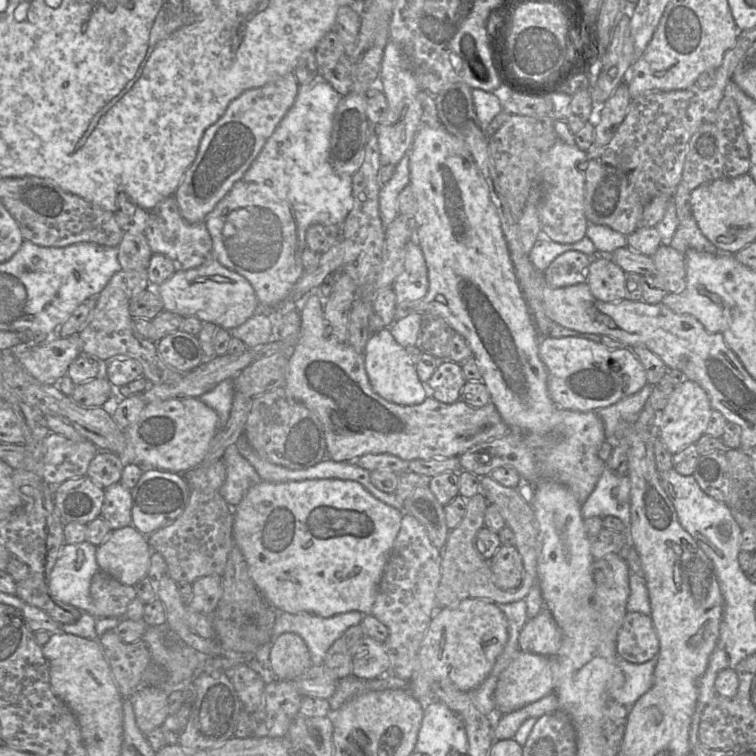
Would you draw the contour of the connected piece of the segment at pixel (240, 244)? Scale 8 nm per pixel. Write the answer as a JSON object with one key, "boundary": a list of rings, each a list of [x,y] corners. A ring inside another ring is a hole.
{"boundary":[[[317,78],[307,85],[299,85],[298,94],[293,106],[281,120],[273,134],[267,140],[262,151],[246,172],[246,174],[234,185],[231,191],[216,205],[213,211],[204,221],[213,241],[214,258],[224,267],[237,272],[245,277],[252,285],[259,301],[259,311],[250,317],[242,325],[232,328],[229,331],[232,337],[242,340],[247,349],[262,346],[272,342],[272,310],[277,307],[289,294],[294,284],[305,272],[302,254],[307,247],[306,231],[313,224],[320,224],[325,227],[341,228],[347,215],[353,207],[352,176],[336,173],[328,162],[328,148],[333,127],[333,118],[336,108],[341,100],[341,95],[322,78]]]}

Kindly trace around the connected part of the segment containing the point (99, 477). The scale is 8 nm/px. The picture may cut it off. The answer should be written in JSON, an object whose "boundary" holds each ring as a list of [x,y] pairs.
{"boundary":[[[99,451],[90,462],[86,476],[98,486],[107,488],[120,481],[124,466],[117,454]]]}

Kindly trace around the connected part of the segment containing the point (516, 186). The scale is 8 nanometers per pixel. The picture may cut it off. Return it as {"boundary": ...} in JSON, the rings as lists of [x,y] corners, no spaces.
{"boundary":[[[512,114],[489,137],[489,153],[514,217],[518,219],[523,214],[534,182],[544,181],[548,189],[539,204],[541,231],[555,242],[573,244],[586,236],[589,224],[584,211],[587,151],[560,140],[555,121],[551,115]]]}

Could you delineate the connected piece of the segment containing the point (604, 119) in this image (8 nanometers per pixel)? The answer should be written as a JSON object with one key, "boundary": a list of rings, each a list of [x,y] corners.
{"boundary":[[[621,83],[601,105],[599,122],[594,129],[595,145],[608,144],[623,122],[631,102],[627,83]]]}

